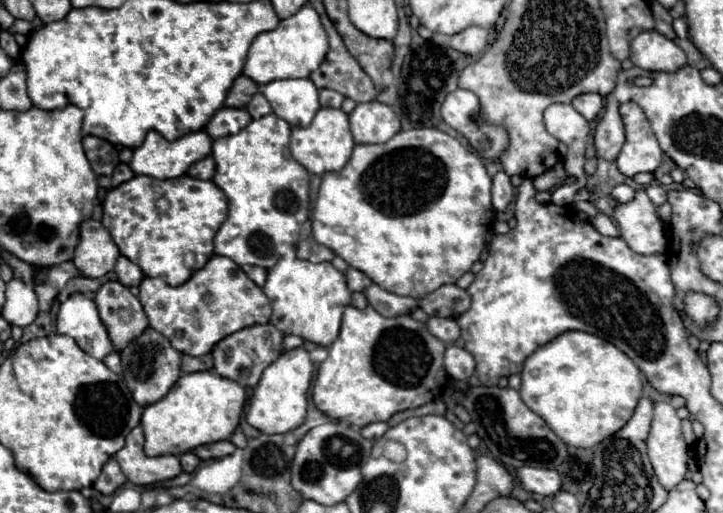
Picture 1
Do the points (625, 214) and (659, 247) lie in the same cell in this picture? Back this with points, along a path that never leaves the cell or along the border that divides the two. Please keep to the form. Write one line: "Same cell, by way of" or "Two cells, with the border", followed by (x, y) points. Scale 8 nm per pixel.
Same cell, by way of (641, 230), (650, 247)

